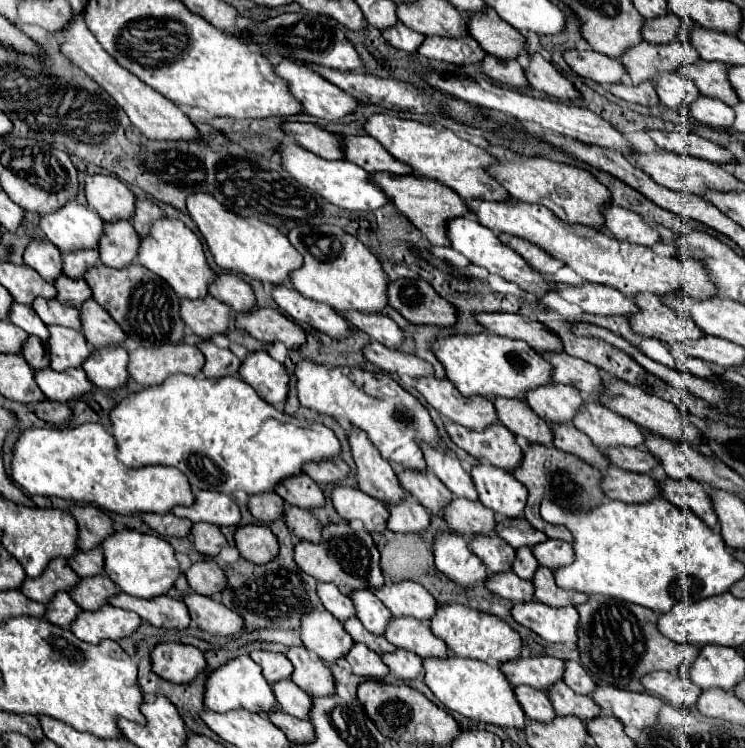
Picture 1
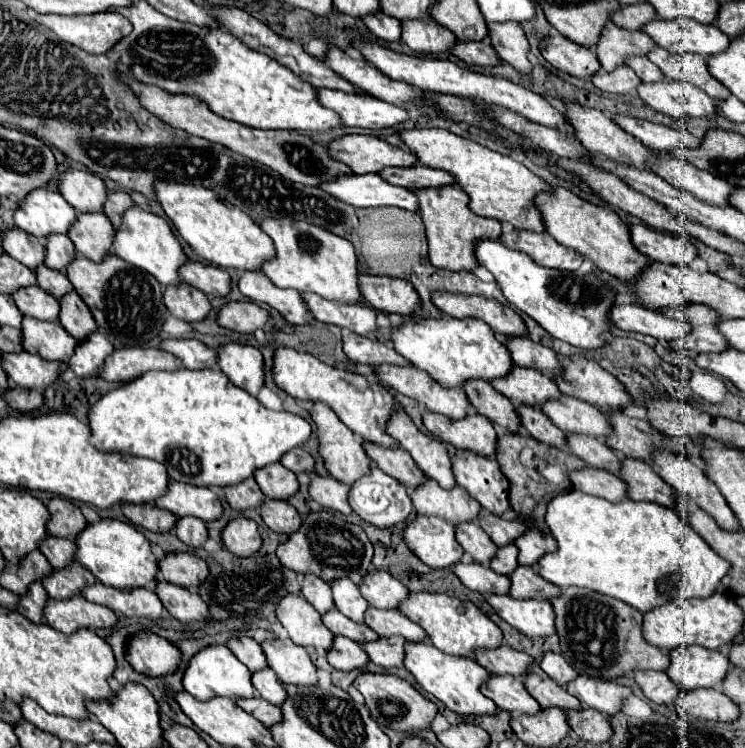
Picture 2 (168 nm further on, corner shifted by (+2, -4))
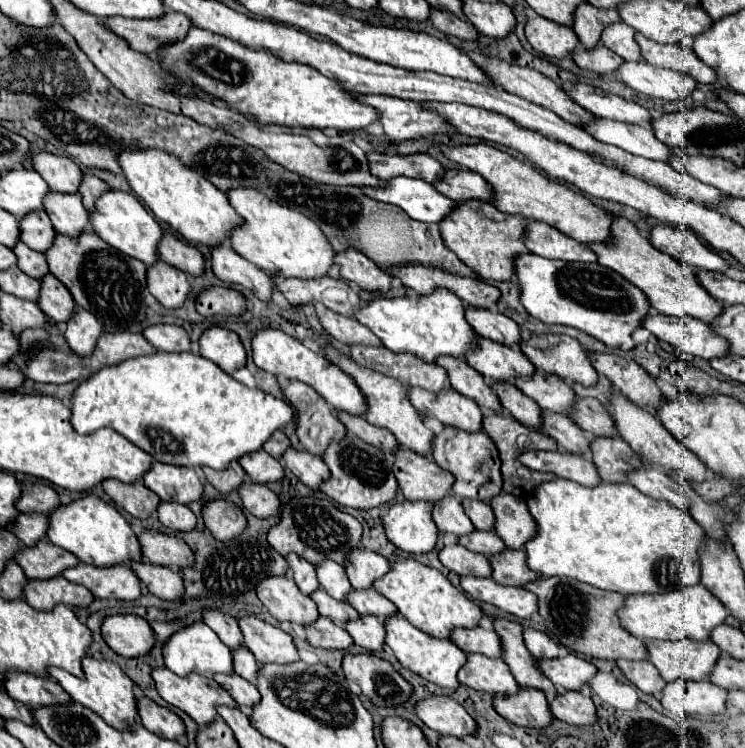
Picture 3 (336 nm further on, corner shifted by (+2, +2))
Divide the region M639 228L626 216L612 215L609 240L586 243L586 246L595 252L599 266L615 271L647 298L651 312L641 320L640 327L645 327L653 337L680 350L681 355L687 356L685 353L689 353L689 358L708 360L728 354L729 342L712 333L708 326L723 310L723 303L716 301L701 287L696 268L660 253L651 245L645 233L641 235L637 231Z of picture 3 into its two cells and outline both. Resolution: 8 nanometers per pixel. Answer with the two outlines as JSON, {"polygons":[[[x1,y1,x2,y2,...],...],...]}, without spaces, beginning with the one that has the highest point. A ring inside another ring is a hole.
{"polygons":[[[612,215,609,240,605,242,586,243,597,256,599,266,607,267,621,275,626,281,641,290,647,298,651,311,677,317,695,317,711,324,723,310,723,303,716,301,699,284,696,268,660,253,651,245,647,235,641,235,626,216]],[[651,311,641,320,640,327,680,350,681,355,689,353,689,358,708,360,728,354,729,342,712,333,708,323,695,317,661,315]]]}

